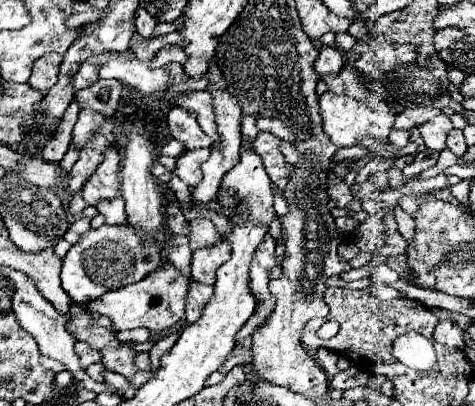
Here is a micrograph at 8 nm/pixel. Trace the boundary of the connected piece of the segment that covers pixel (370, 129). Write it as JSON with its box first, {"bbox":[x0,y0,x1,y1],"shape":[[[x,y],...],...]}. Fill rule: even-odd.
{"bbox":[320,91,400,147],"shape":[[[326,91],[320,97],[320,115],[324,119],[324,131],[338,147],[354,147],[354,145],[368,147],[372,139],[378,137],[378,133],[390,133],[398,111],[400,111],[398,105],[390,105],[390,109],[368,109],[366,103],[360,103],[346,95],[334,95],[332,91]]]}

